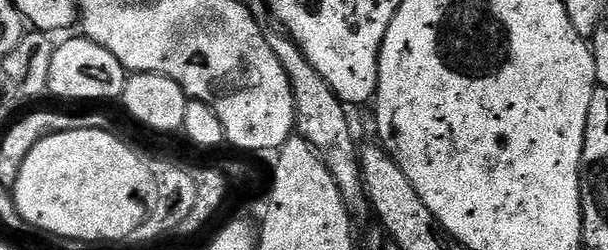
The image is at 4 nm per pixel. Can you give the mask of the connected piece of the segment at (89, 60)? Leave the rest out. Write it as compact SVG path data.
M76 35L70 41L56 46L51 59L51 79L49 93L62 97L65 101L114 101L116 102L125 90L127 71L99 43L89 41L84 35Z

